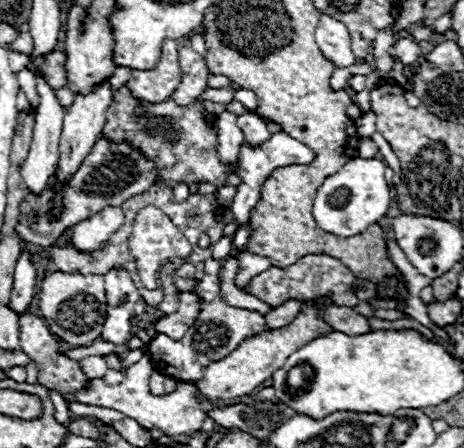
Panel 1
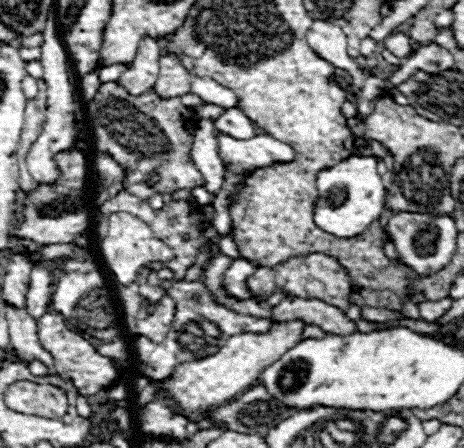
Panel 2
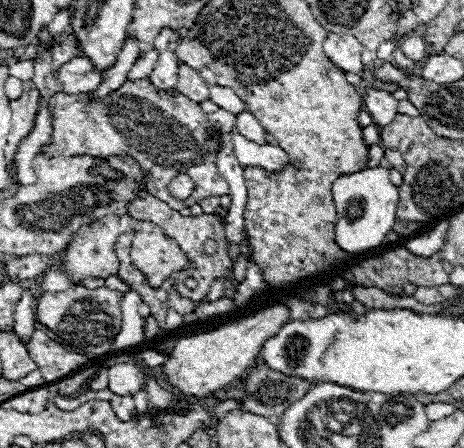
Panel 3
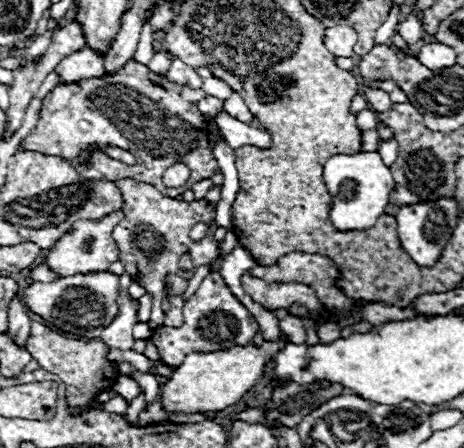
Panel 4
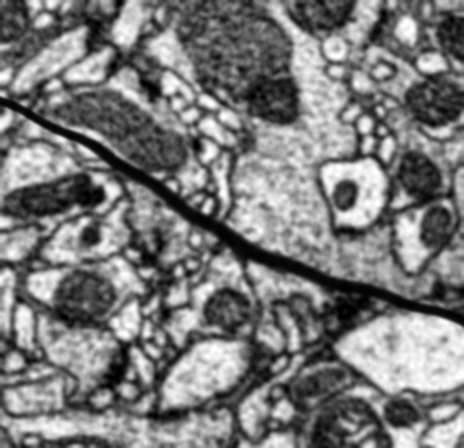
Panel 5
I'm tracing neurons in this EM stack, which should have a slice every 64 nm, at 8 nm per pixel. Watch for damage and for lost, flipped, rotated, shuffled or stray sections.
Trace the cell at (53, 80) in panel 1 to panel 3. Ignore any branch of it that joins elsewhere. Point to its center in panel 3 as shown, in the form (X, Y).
(80, 77)

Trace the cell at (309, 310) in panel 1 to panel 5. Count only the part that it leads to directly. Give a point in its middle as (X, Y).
(209, 367)

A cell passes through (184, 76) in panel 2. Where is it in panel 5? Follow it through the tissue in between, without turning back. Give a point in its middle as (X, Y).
(167, 83)

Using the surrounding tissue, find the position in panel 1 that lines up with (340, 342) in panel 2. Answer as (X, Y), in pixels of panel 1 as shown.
(348, 341)

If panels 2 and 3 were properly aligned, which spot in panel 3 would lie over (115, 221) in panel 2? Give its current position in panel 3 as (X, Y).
(142, 227)

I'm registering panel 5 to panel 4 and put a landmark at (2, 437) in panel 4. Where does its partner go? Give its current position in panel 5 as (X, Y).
(5, 431)

